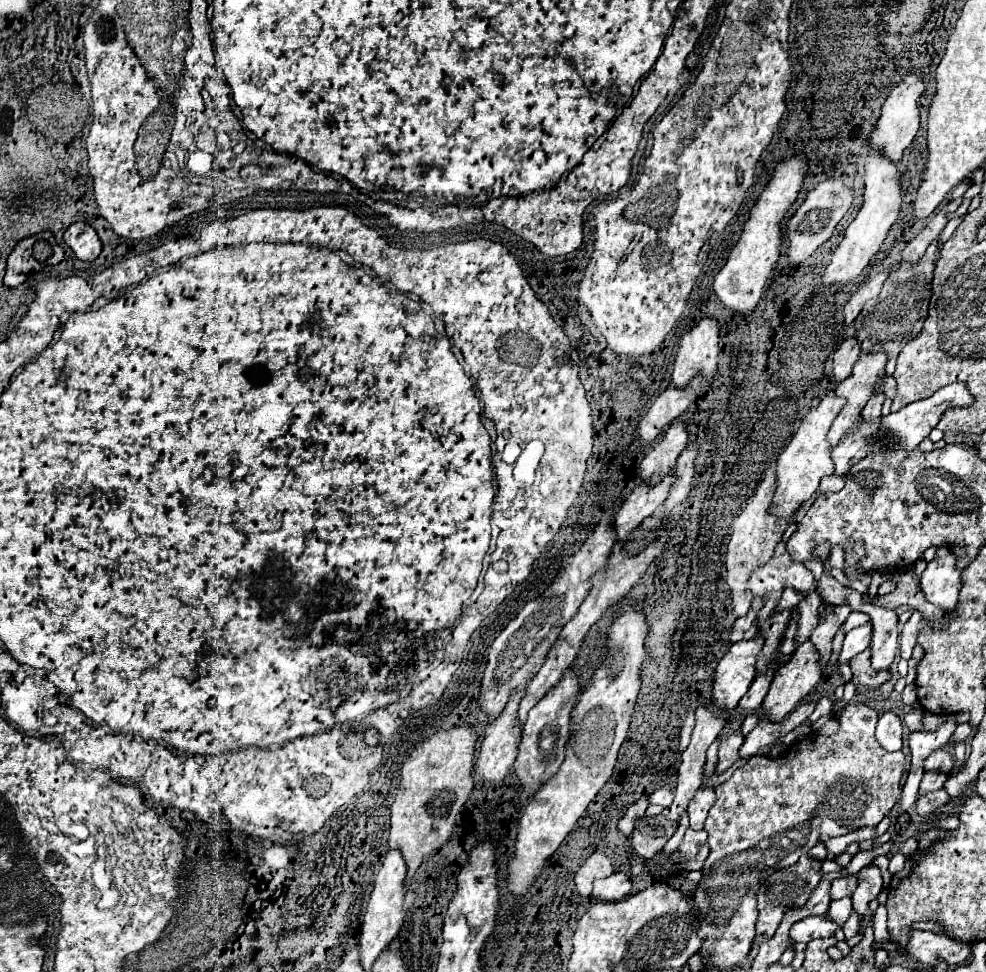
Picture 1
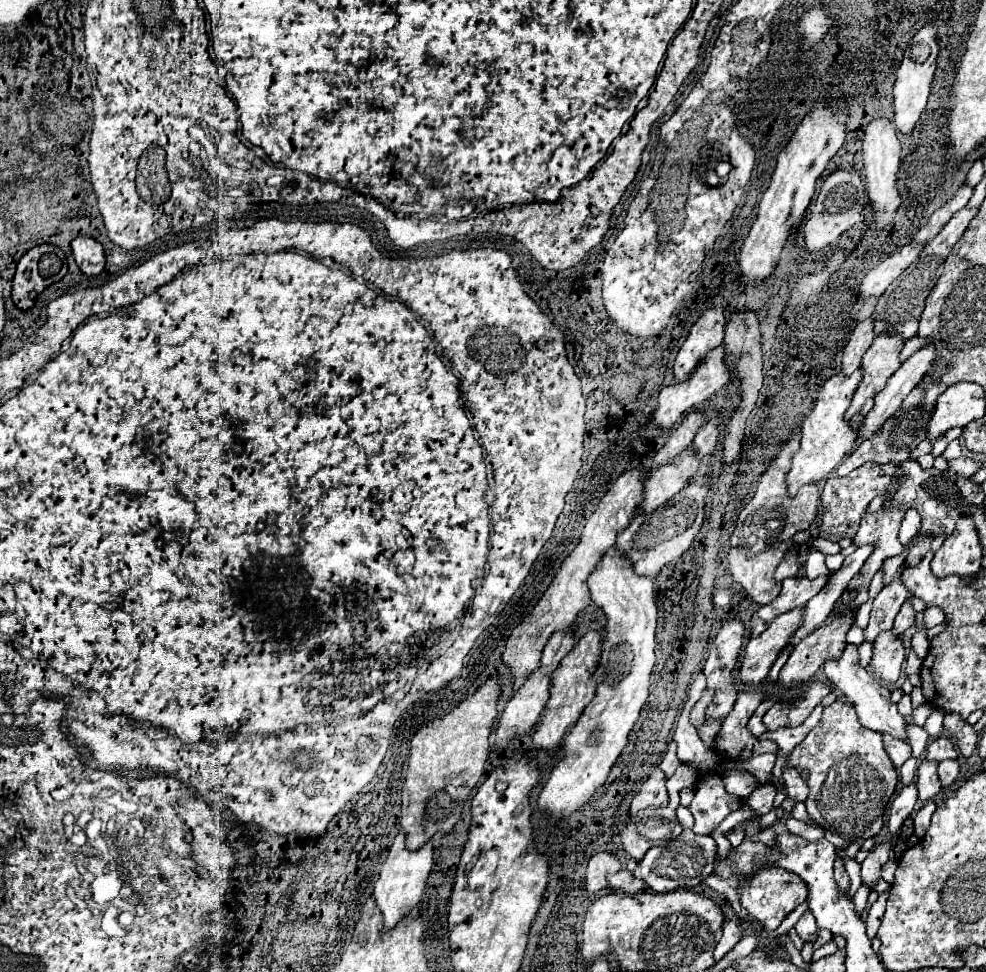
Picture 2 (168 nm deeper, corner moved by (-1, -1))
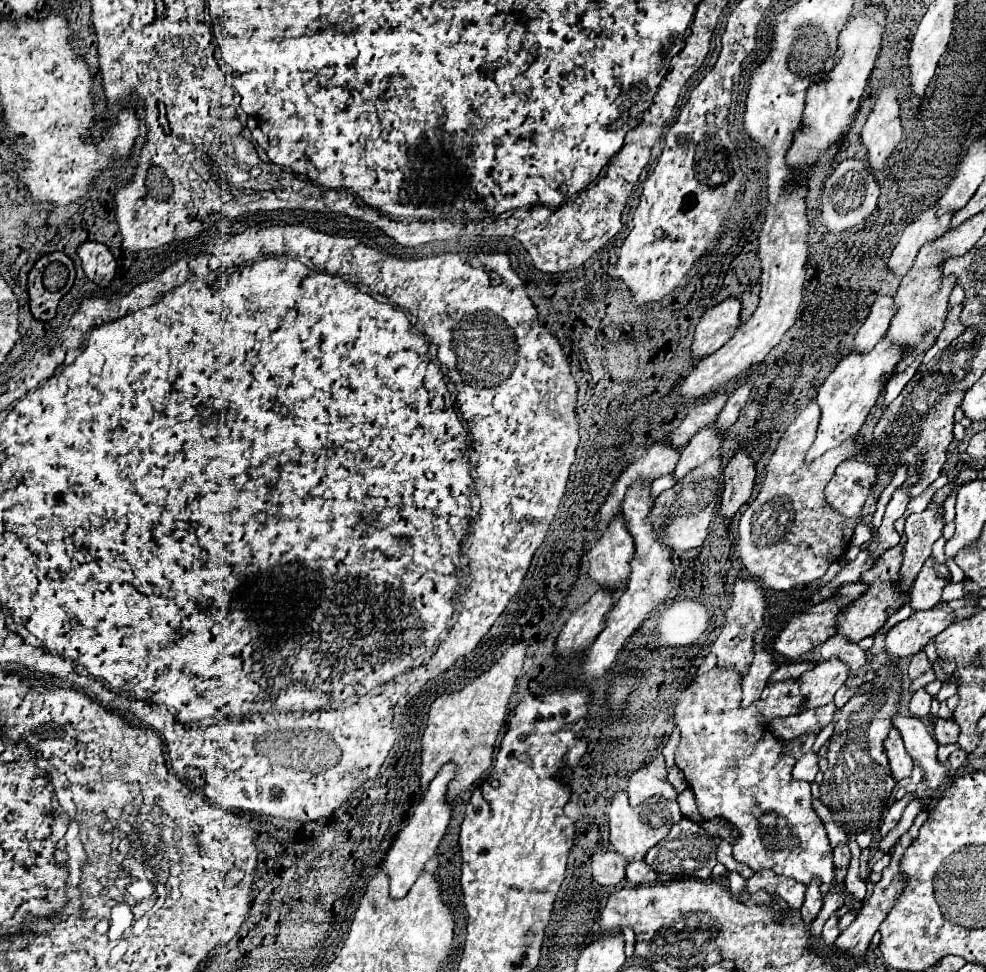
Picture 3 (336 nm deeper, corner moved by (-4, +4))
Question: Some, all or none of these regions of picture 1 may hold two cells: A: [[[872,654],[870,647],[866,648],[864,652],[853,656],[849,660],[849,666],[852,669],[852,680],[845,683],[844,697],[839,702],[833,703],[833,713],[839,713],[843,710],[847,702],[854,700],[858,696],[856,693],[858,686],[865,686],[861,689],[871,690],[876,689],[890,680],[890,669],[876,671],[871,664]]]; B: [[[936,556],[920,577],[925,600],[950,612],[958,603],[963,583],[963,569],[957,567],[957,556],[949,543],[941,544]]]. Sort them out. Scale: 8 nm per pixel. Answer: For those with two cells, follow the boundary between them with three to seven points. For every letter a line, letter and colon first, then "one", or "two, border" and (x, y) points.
A: one
B: one

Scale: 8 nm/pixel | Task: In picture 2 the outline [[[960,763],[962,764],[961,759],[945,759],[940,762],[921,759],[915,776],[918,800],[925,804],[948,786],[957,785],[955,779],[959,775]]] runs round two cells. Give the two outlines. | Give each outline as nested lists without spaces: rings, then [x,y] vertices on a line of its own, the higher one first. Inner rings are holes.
[[[921,759],[916,769],[916,786],[918,789],[918,800],[925,804],[933,800],[945,788],[941,786],[938,778],[938,762]]]
[[[945,759],[938,762],[938,778],[943,788],[951,785],[957,785],[957,775],[959,775],[959,764],[962,764],[961,759]]]

